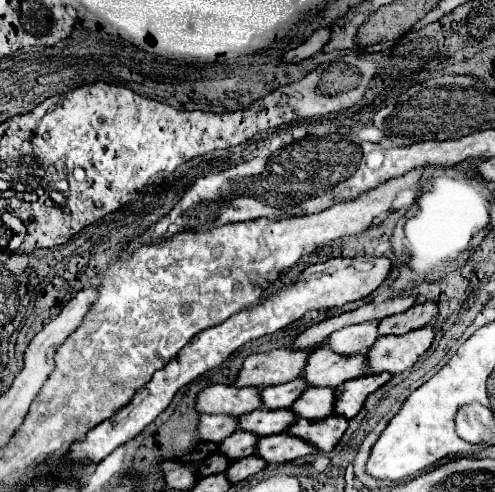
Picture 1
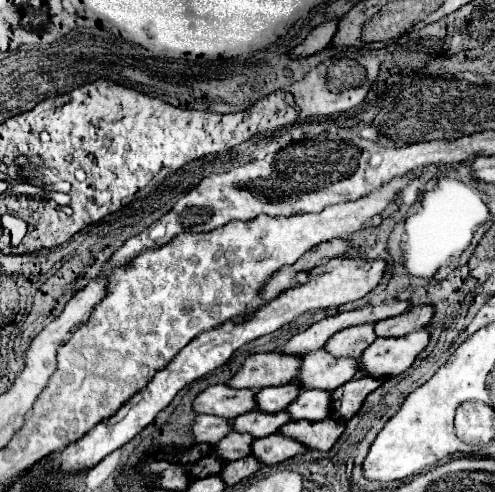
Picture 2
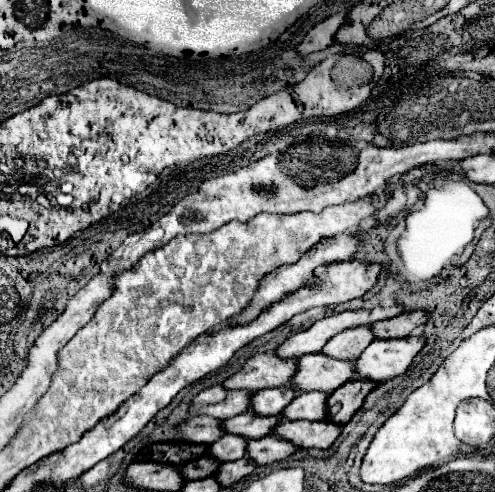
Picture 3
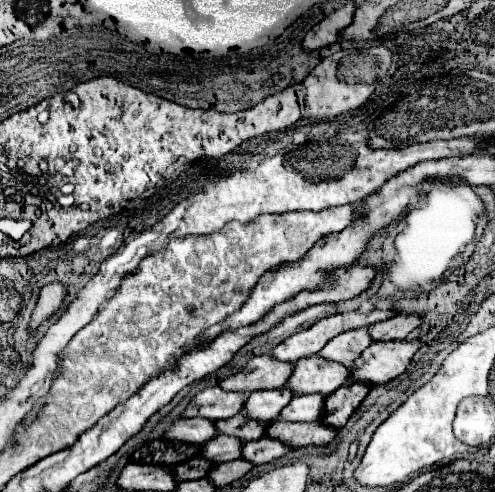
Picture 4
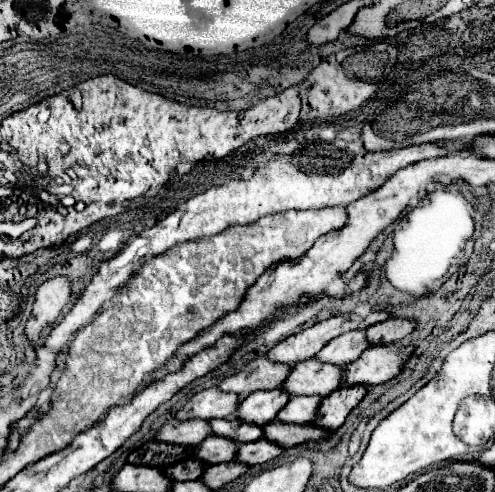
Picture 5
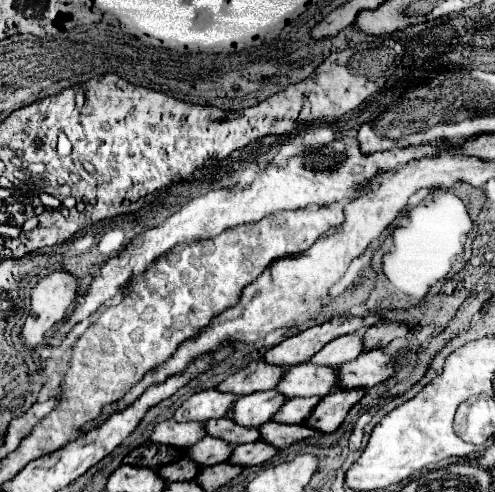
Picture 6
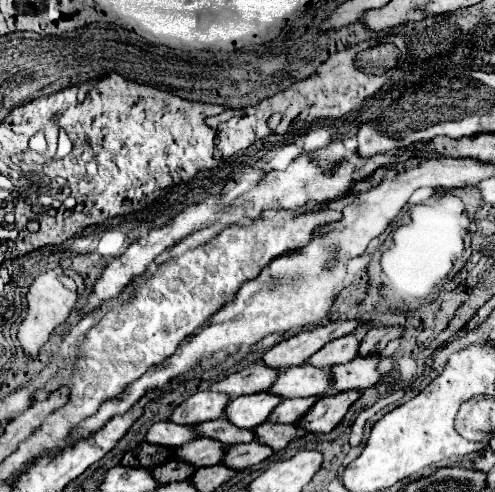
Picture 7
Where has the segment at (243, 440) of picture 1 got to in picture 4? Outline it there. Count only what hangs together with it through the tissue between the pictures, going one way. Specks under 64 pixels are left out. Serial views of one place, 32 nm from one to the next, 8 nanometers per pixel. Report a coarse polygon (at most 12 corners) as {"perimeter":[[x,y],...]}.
{"perimeter":[[216,436],[200,456],[212,464],[240,458],[240,440]]}

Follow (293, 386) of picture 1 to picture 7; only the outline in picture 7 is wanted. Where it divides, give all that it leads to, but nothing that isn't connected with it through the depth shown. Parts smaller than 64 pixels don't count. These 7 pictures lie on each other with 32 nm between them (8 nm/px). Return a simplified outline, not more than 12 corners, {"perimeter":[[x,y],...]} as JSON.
{"perimeter":[[258,392],[228,402],[224,418],[252,430],[282,398]]}

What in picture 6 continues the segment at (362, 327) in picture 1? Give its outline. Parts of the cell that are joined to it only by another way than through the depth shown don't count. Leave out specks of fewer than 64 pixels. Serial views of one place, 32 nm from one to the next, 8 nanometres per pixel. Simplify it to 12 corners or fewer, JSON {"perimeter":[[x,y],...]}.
{"perimeter":[[358,332],[340,336],[310,362],[340,366],[362,352]]}

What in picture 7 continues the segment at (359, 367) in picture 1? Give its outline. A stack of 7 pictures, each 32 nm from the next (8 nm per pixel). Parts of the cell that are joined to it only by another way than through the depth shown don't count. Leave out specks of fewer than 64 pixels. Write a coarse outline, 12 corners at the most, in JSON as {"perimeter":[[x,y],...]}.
{"perimeter":[[282,370],[268,392],[280,398],[324,396],[330,370]]}

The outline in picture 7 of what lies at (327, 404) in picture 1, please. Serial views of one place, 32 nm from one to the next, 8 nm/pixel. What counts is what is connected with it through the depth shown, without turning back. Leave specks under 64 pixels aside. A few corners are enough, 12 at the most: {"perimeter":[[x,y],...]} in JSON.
{"perimeter":[[316,398],[282,400],[266,422],[294,424]]}

